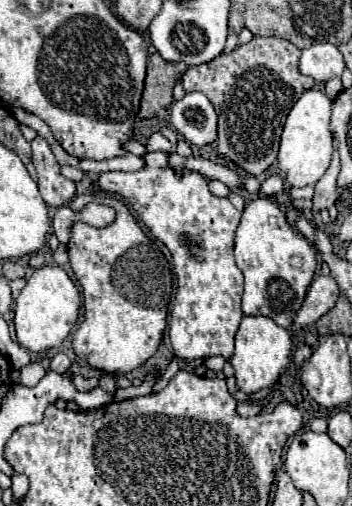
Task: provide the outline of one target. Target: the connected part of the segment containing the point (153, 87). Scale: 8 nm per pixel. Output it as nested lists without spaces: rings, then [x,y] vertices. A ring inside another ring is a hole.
[[[158,53],[150,55],[146,87],[142,93],[142,105],[138,117],[154,117],[160,109],[172,105],[172,87],[182,79],[186,73],[186,63],[168,63],[162,61]]]

